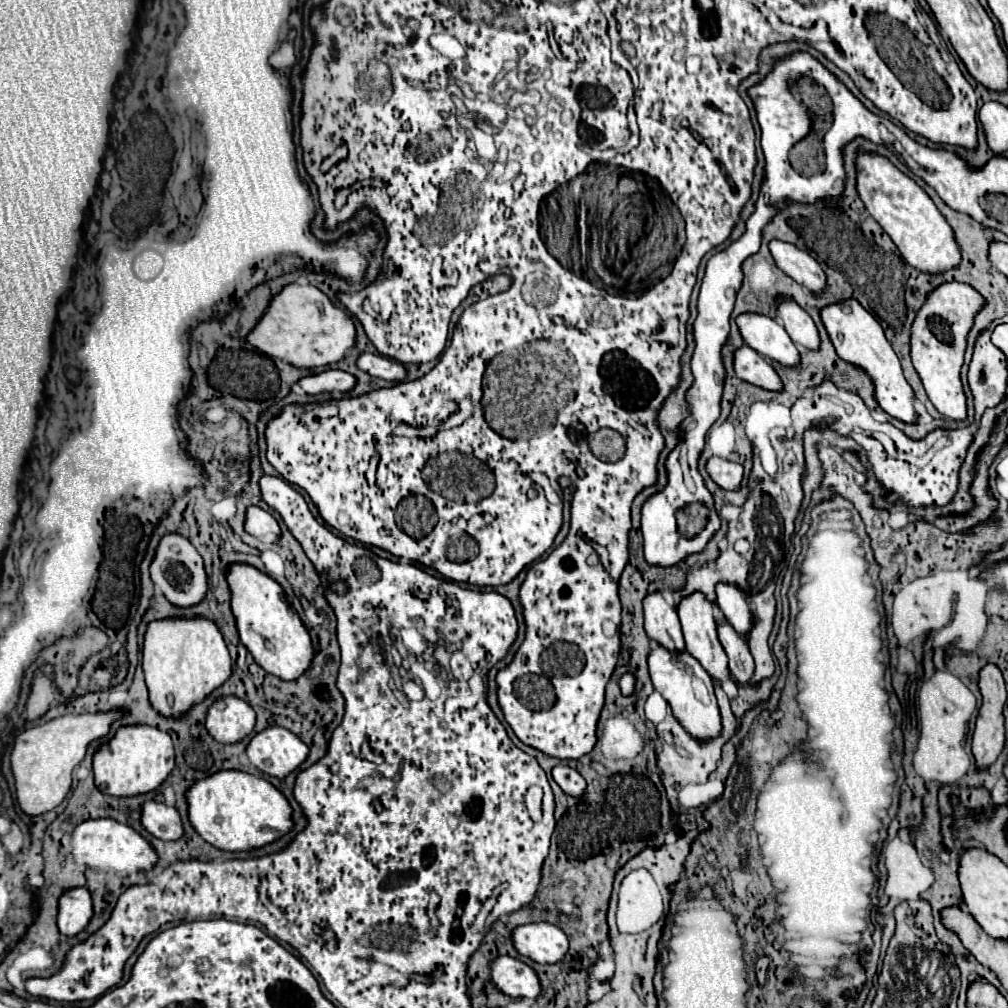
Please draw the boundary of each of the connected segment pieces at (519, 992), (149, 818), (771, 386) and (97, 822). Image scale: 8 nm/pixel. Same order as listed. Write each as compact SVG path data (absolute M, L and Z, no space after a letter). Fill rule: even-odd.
M503 955L493 959L489 969L491 969L491 981L501 993L513 999L523 999L523 997L537 999L541 991L537 973L523 961Z
M145 801L141 805L141 825L157 839L175 841L183 835L183 825L175 807L159 801Z
M743 345L733 353L733 369L735 375L747 383L759 385L769 391L781 389L781 379L771 367L769 361L765 361L759 353L755 353L751 347Z
M109 817L85 819L71 833L71 853L77 865L113 871L117 875L137 873L141 869L151 869L157 861L157 855L147 839L143 839L135 829L125 823L119 823Z

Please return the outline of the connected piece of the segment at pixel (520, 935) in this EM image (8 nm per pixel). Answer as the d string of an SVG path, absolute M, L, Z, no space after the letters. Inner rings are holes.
M551 923L519 925L511 933L513 947L535 963L557 963L567 953L565 933Z

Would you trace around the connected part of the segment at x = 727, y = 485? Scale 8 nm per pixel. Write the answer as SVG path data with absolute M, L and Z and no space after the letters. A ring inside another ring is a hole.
M721 457L707 459L707 473L721 489L739 489L739 481L743 475L743 467L739 463L731 463Z

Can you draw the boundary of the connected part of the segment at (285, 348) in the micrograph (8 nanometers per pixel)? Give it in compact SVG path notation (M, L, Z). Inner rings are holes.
M289 283L273 295L245 341L271 357L309 369L341 361L347 349L355 343L355 327L347 313L335 307L317 287Z

